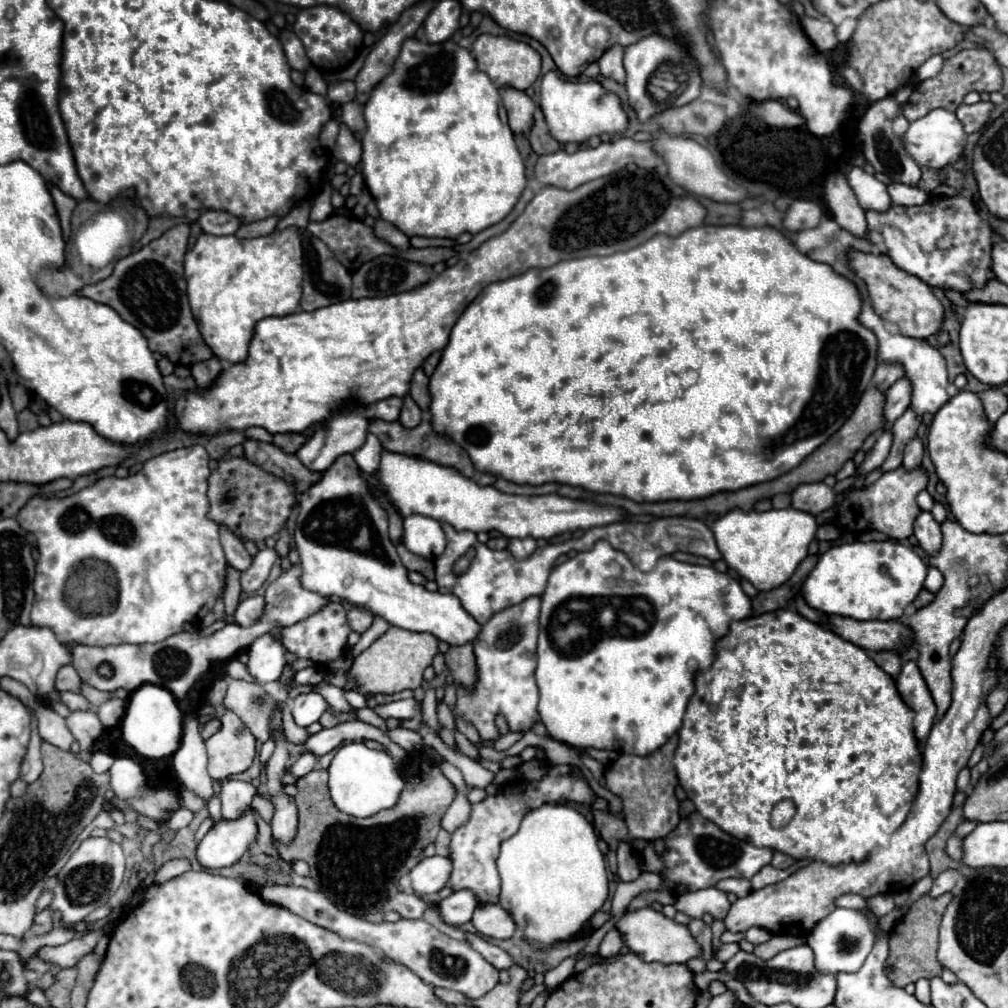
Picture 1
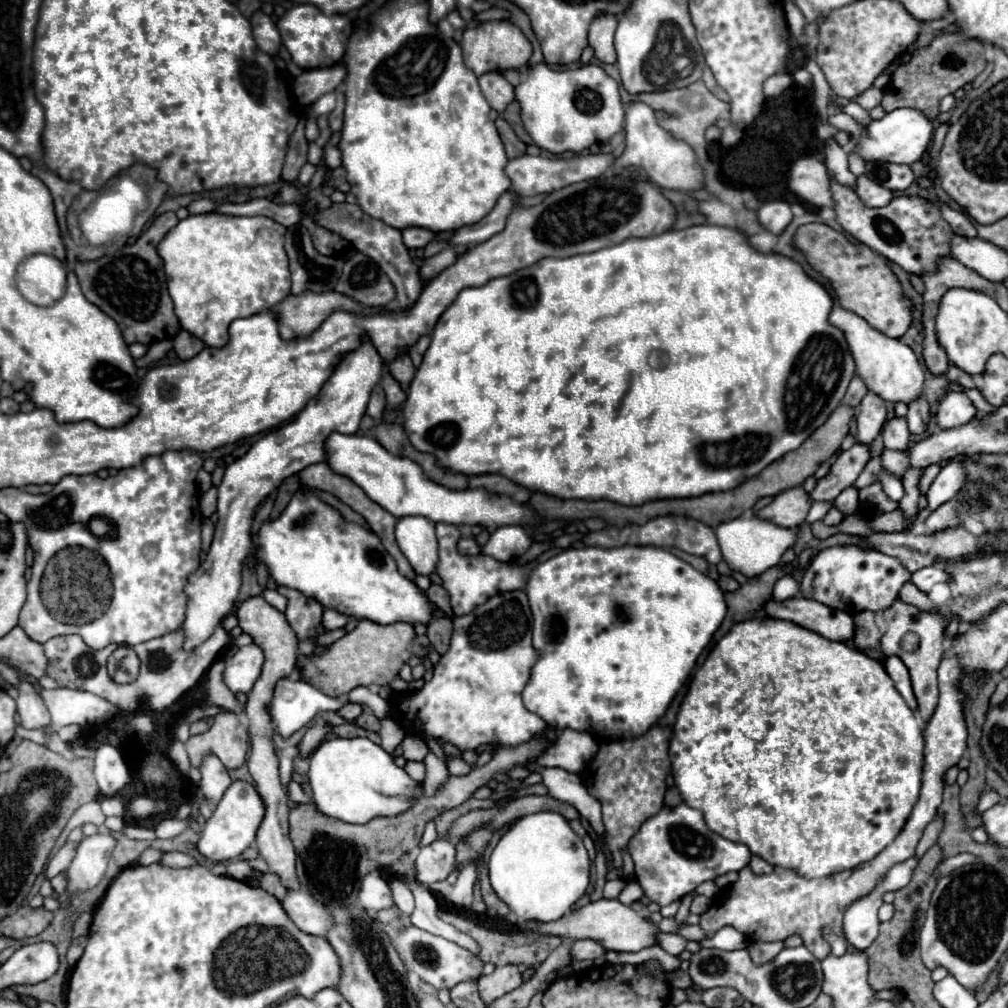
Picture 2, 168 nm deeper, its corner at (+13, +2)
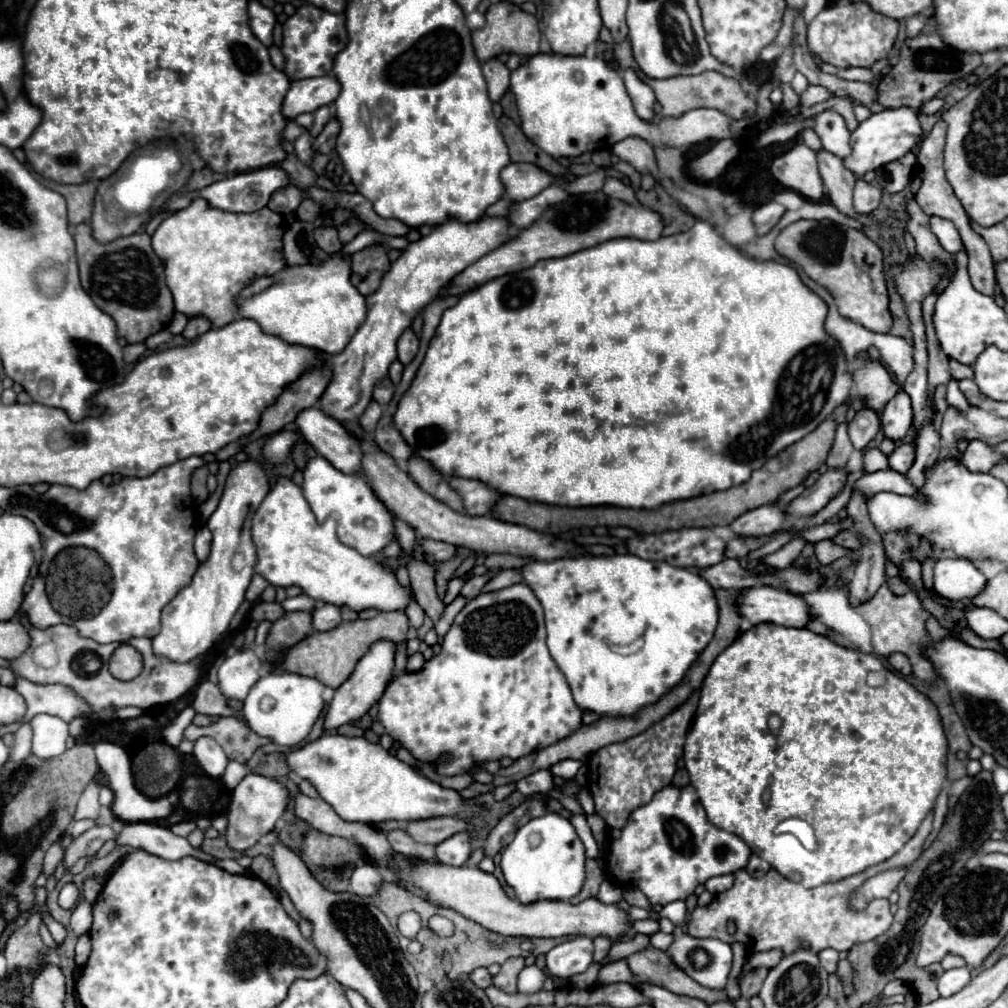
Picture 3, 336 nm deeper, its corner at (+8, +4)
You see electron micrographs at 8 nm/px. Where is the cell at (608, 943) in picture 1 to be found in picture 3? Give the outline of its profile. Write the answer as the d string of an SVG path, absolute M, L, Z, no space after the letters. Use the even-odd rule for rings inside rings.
M575 937L547 953L547 971L551 977L569 979L587 971L593 963L593 941L589 937Z

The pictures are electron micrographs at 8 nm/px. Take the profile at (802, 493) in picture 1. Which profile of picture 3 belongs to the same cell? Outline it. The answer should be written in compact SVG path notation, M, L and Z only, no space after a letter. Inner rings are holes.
M763 505L737 517L729 527L739 537L763 537L781 531L785 525L785 513L777 505Z

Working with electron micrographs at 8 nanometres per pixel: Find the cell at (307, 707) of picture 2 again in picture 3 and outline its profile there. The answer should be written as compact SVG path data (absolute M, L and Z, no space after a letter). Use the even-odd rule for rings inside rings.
M271 671L251 687L241 713L257 735L269 737L277 745L295 747L311 733L313 723L323 711L323 705L325 705L323 687L325 687L323 683L311 677Z

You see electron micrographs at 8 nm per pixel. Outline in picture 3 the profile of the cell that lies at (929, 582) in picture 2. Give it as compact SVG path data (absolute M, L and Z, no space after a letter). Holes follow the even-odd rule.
M937 559L933 569L933 589L937 595L961 601L961 599L973 599L985 589L985 575L975 569L975 565L967 559Z

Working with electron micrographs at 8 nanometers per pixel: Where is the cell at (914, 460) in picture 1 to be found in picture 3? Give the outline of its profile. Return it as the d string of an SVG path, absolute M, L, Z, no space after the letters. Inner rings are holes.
M899 389L899 393L887 403L885 411L881 413L881 429L887 439L901 441L909 435L913 425L913 409L909 395Z

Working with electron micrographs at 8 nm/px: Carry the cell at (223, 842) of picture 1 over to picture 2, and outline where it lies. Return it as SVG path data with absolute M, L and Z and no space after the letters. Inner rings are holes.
M234 781L224 797L220 799L216 811L212 817L204 823L200 839L196 843L196 849L202 857L210 859L212 863L224 863L230 859L236 859L256 837L256 829L264 817L264 803L258 797L254 785L244 783L244 781Z

